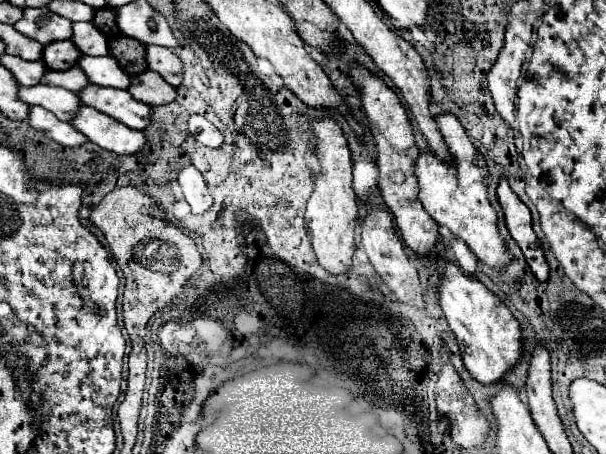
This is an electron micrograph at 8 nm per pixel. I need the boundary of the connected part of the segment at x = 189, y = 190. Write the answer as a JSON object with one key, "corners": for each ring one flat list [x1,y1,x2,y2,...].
{"corners":[[193,165,181,169,179,185,181,185,183,197,191,205,191,213,201,215,213,205,213,197,211,197,209,189,207,189,207,183,205,183,203,175]]}

